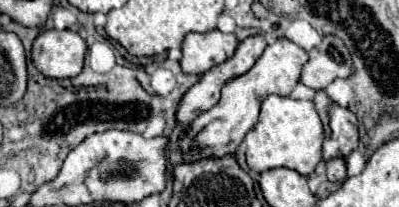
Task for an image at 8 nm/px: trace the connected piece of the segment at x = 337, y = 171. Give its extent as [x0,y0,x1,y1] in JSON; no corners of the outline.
[327,157,347,181]

